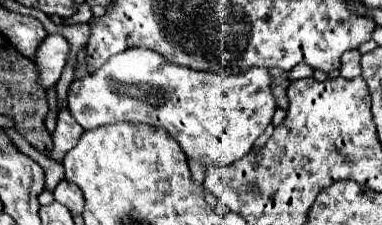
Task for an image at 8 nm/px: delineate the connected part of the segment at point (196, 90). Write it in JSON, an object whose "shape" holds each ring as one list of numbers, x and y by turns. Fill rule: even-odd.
{"shape":[[133,47,131,51,113,55,95,73,73,81,67,89,67,109,83,129,95,129,109,123,135,123,165,129,173,139,177,139,187,159,193,159,203,167,223,167,235,163,251,151,255,139,271,123,277,105,271,95,271,75,265,67,251,67,249,71,243,71,239,75,207,73,169,63,167,59,163,59,163,55,147,47]]}

